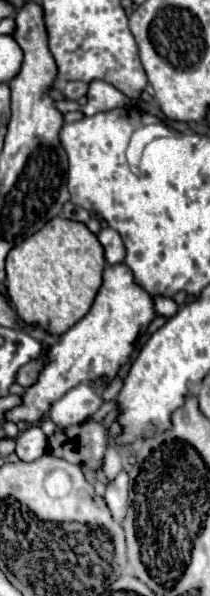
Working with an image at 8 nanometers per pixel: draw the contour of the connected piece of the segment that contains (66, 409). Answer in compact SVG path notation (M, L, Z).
M79 384L69 392L65 392L65 396L53 402L49 410L49 418L63 428L81 424L87 418L91 418L101 408L101 404L103 404L103 398L93 386Z

